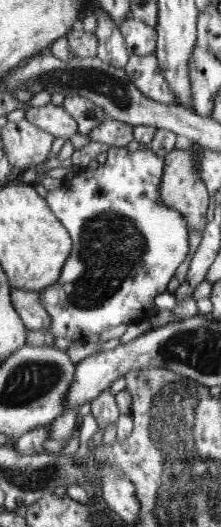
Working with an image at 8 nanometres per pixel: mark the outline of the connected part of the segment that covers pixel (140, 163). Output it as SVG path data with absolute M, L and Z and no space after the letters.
M111 147L107 160L97 169L82 169L71 179L64 180L55 191L49 191L49 206L68 230L72 240L69 262L56 284L41 290L40 300L49 312L49 337L69 338L85 342L92 334L121 324L129 324L155 315L155 296L167 291L177 268L189 252L187 220L181 212L158 202L158 188L164 169L164 159L149 147L129 151L126 147Z

